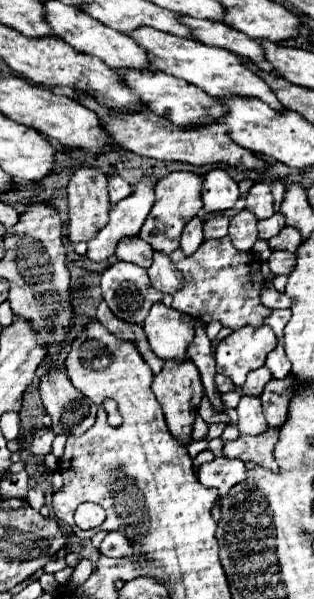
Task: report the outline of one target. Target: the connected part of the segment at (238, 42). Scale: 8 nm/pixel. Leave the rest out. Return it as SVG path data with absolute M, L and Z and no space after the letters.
M180 16L180 22L192 30L192 38L208 44L208 46L218 46L226 48L242 58L250 58L252 62L262 62L264 60L264 50L256 40L250 40L246 34L240 34L238 30L230 30L222 22L212 22L212 20L196 20L188 16Z

